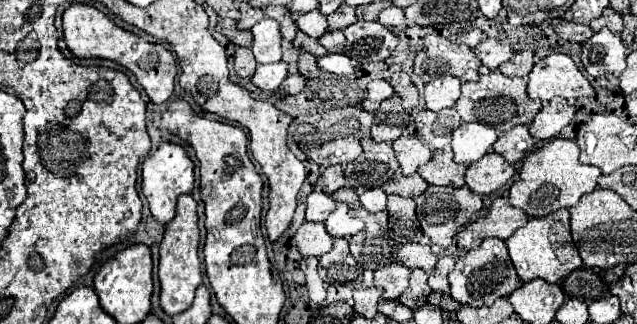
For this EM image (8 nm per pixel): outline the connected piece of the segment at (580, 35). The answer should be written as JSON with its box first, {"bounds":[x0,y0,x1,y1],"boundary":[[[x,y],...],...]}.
{"bounds":[551,18,593,44],"boundary":[[[553,18],[551,26],[563,40],[569,40],[569,42],[583,44],[585,40],[589,40],[589,36],[593,36],[593,30],[589,28],[589,24],[577,24],[577,22],[567,22],[563,18]]]}

